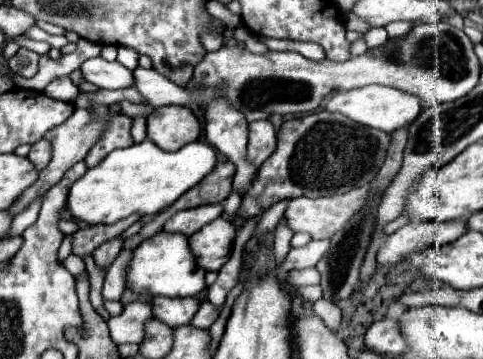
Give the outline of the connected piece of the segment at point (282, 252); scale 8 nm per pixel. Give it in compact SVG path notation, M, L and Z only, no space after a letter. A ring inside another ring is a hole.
M282 217L282 221L276 227L276 237L274 237L274 253L276 253L276 262L281 264L284 257L290 251L290 239L292 239L294 231L290 231L290 227L286 225L286 219Z

